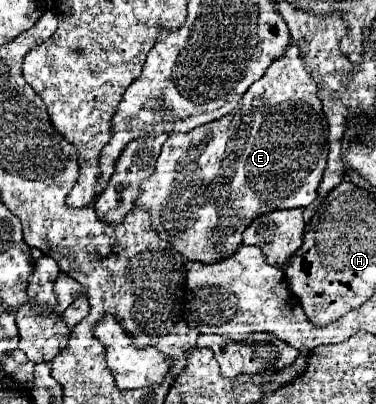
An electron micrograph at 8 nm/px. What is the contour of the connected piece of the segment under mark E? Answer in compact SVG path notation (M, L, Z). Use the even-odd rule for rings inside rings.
M292 41L286 49L286 53L282 57L278 57L264 73L262 79L258 79L254 85L250 85L248 93L244 93L244 97L240 99L240 105L228 115L222 117L220 121L210 121L208 125L200 125L188 133L170 133L162 153L156 161L156 169L154 173L142 181L142 197L136 199L136 205L142 205L148 209L150 217L152 217L152 227L160 233L162 239L170 241L182 255L186 255L186 259L190 261L200 261L200 263L216 263L222 261L226 257L230 257L234 253L234 249L240 245L242 241L242 231L252 223L254 217L274 211L274 209L294 209L294 207L308 207L314 199L316 199L316 189L322 181L324 169L326 169L326 157L328 157L328 123L326 117L322 113L322 103L318 99L318 87L316 83L308 77L304 63L298 55L298 45Z

